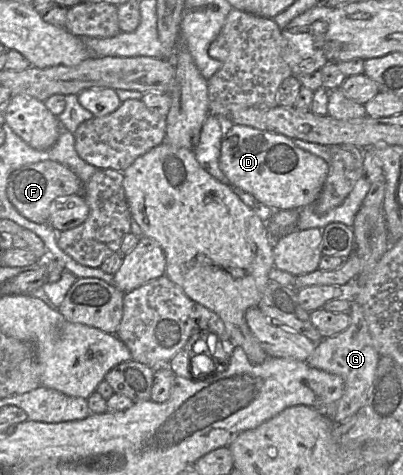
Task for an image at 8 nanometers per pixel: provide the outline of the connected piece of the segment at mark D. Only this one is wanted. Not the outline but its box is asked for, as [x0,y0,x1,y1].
[219,124,329,211]

